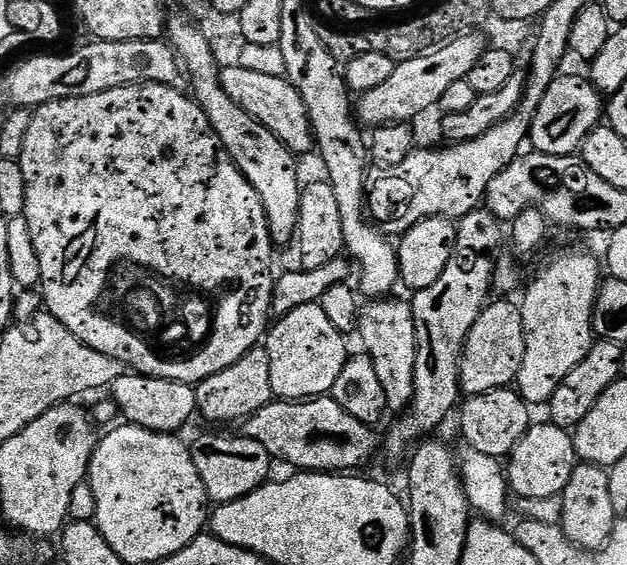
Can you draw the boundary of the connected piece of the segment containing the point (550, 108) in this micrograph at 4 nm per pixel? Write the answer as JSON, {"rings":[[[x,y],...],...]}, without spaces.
{"rings":[[[556,76],[550,83],[546,95],[542,95],[542,103],[538,103],[536,108],[530,134],[531,148],[537,153],[546,155],[573,156],[584,144],[588,134],[601,124],[606,105],[603,100],[601,102],[600,100],[602,100],[600,90],[587,76]]]}

